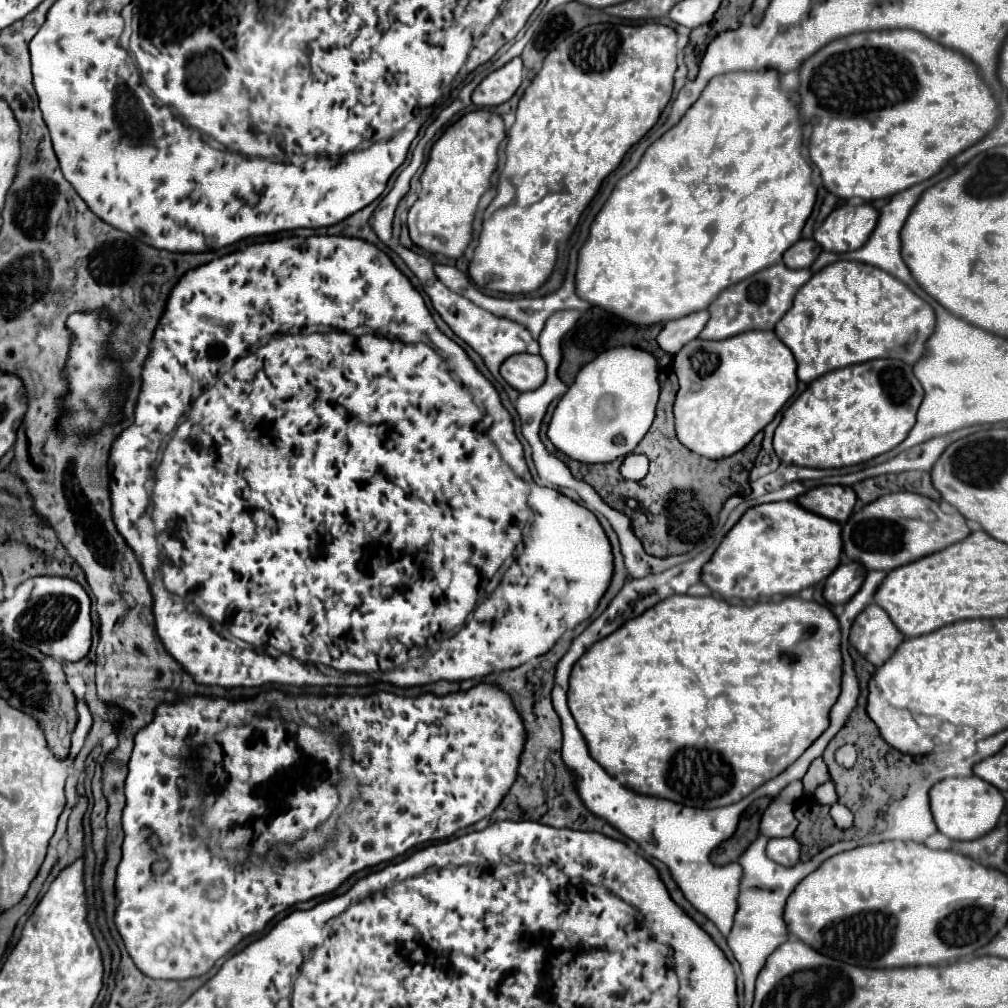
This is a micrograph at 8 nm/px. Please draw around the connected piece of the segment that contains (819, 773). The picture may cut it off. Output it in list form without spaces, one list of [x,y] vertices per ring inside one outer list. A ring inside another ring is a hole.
[[[818,757],[816,761],[812,761],[808,773],[806,773],[804,779],[802,779],[804,791],[806,791],[806,793],[814,793],[816,787],[820,787],[820,785],[826,783],[826,781],[828,781],[828,769],[826,769],[822,757]]]

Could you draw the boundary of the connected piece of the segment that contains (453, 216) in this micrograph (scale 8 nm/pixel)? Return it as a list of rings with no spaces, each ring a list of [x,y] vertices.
[[[476,109],[450,125],[434,143],[424,173],[420,175],[422,191],[408,211],[410,239],[430,253],[458,259],[472,241],[472,221],[480,197],[490,185],[490,175],[498,163],[498,145],[506,137],[500,115],[488,109]]]

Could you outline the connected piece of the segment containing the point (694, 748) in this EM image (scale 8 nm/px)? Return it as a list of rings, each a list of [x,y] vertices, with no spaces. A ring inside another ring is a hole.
[[[676,595],[660,601],[652,609],[644,611],[640,617],[626,621],[616,633],[598,641],[576,661],[570,687],[568,687],[568,707],[580,725],[580,733],[588,741],[588,751],[592,759],[608,771],[616,781],[626,789],[632,789],[638,795],[668,799],[688,807],[716,809],[732,805],[752,793],[756,787],[764,785],[772,777],[780,775],[788,765],[792,765],[812,741],[828,727],[828,713],[840,693],[840,675],[842,675],[842,657],[840,657],[840,629],[832,611],[816,601],[804,601],[800,597],[786,597],[778,603],[754,603],[754,605],[730,605],[724,599],[716,597],[692,597]]]

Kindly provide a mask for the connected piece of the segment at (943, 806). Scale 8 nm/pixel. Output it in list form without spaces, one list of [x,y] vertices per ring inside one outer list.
[[[976,775],[942,779],[930,789],[928,797],[930,797],[930,811],[934,815],[938,831],[956,841],[970,841],[982,837],[984,833],[996,827],[998,817],[1004,809],[1002,793]]]

